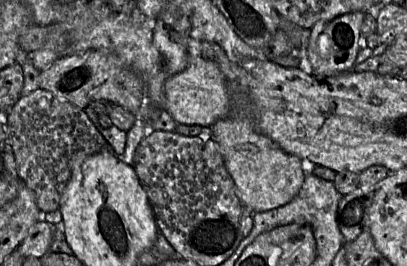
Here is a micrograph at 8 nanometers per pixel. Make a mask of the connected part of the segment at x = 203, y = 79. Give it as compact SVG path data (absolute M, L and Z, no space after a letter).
M189 57L187 67L164 83L165 110L177 124L211 127L216 121L232 114L226 81L218 66L203 57Z

